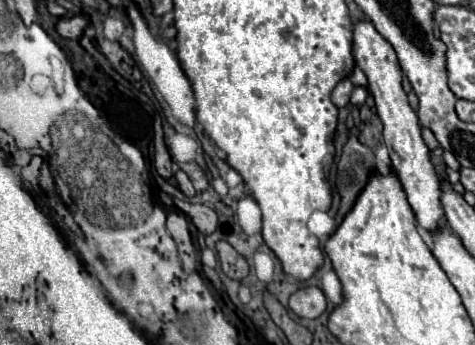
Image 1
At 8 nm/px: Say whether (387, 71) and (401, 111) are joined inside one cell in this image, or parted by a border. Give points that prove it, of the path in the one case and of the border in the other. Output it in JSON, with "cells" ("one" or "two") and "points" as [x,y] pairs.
{"cells":"one","points":[[397,92]]}

